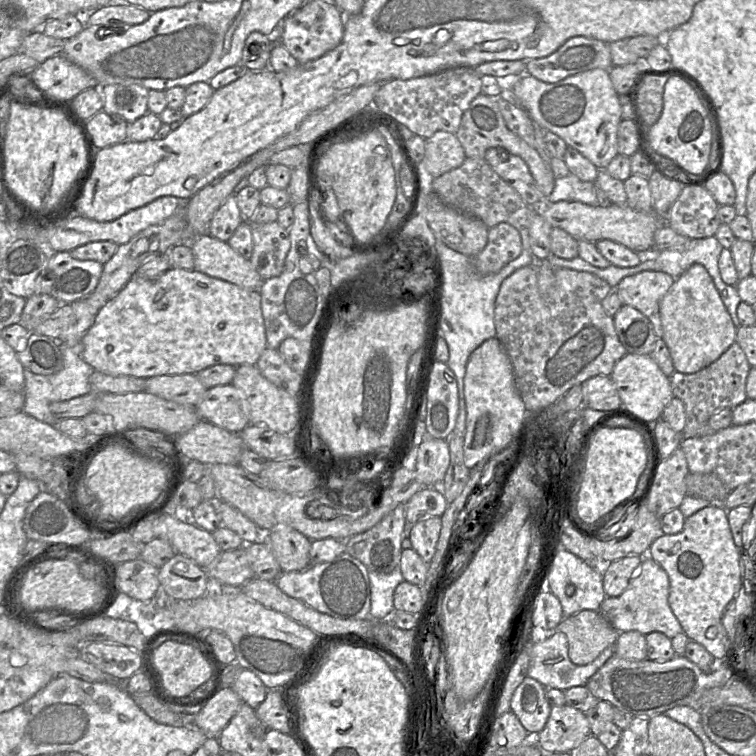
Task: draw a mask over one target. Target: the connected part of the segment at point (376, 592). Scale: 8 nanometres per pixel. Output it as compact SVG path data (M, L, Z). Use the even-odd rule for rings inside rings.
M400 567L390 573L368 570L370 585L370 617L374 620L389 620L395 610L393 597L399 583L404 581Z

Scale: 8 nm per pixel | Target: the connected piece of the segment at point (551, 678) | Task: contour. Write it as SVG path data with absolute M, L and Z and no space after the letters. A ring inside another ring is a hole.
M556 631L554 635L540 643L531 646L531 660L527 676L540 682L545 688L567 690L575 686L585 686L603 664L615 653L615 644L608 646L592 663L578 666L575 665L568 655L568 641L566 635Z

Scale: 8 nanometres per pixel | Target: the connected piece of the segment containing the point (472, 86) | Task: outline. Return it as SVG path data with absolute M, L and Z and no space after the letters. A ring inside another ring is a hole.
M455 68L409 80L384 82L372 101L372 109L386 114L424 140L436 132L456 134L464 112L481 94L481 76L473 68Z

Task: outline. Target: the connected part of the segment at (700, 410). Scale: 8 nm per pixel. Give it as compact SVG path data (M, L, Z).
M734 342L716 361L700 371L683 374L678 371L669 377L673 396L680 399L686 411L686 424L681 433L683 438L703 437L715 433L708 425L709 418L724 408L734 408L744 402L746 395L746 379L751 366L746 355Z

